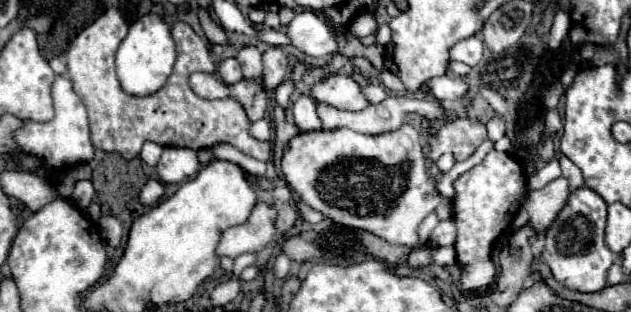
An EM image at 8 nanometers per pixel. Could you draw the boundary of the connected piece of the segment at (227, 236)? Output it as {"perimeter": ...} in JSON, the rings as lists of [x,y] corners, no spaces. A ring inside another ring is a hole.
{"perimeter":[[[255,204],[249,220],[245,224],[233,226],[221,234],[217,254],[237,258],[243,252],[261,252],[277,234],[275,228],[277,210],[267,204]]]}

